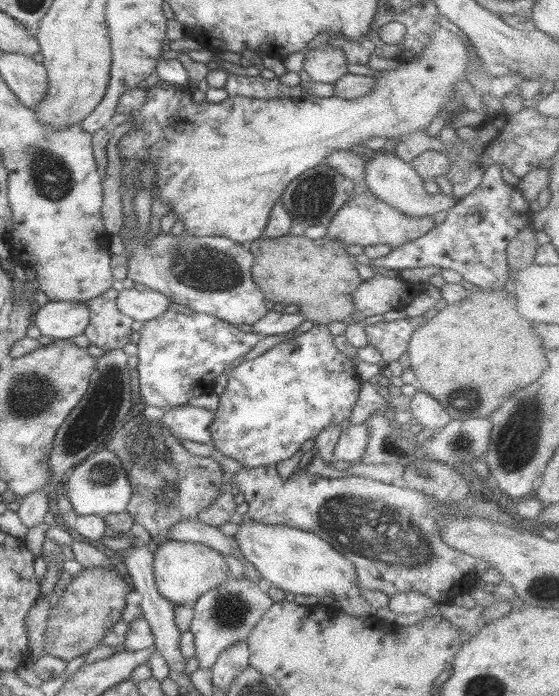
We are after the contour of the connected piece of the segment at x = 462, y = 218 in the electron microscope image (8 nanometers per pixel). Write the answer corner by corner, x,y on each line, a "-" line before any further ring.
492,164
484,168
479,184
446,211
447,216
441,224
433,226
420,238
391,249
386,256
370,260
370,267
375,271
399,271
439,266
455,271
462,280
479,290
502,290
507,279
511,278
506,263
506,247
517,232
530,223
534,208
525,202
516,187
501,180
499,164

